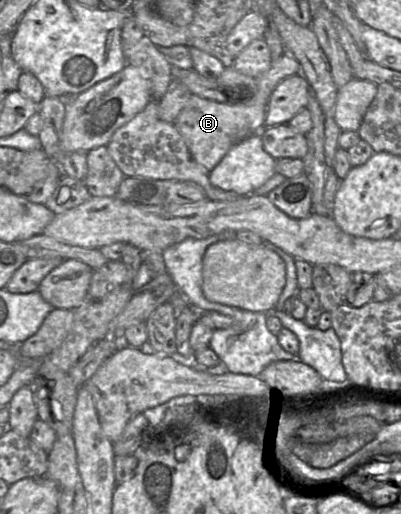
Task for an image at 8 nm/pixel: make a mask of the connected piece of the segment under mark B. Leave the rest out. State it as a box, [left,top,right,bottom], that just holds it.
[175,53,301,172]

